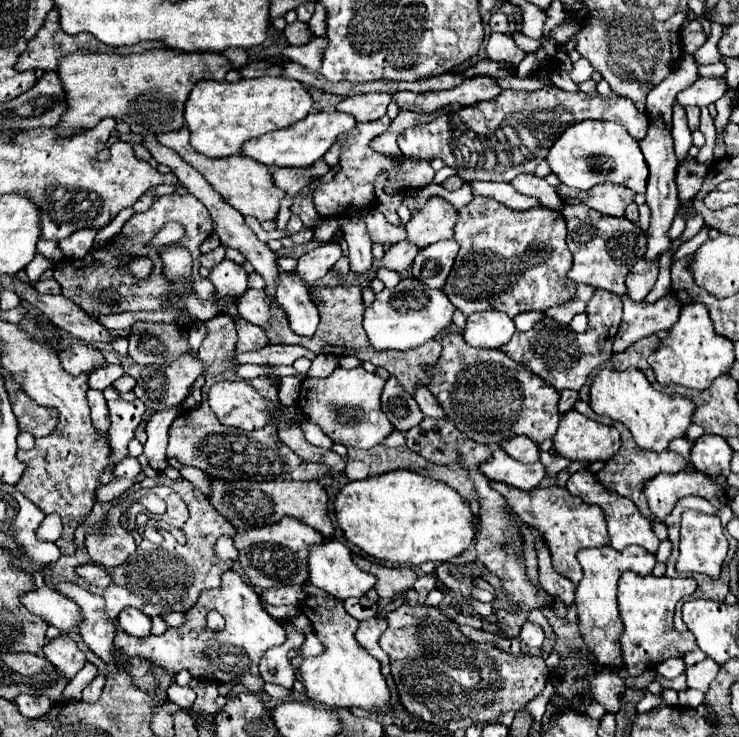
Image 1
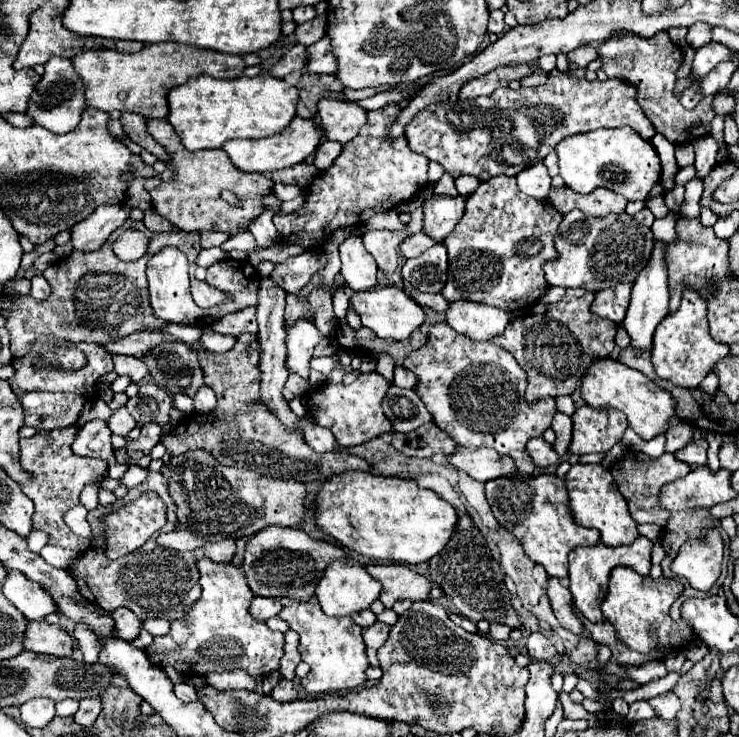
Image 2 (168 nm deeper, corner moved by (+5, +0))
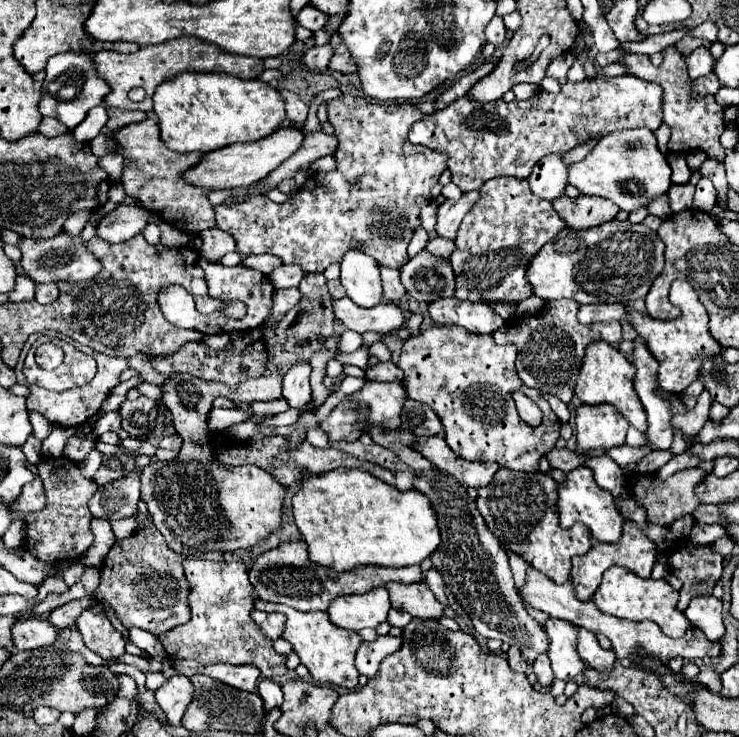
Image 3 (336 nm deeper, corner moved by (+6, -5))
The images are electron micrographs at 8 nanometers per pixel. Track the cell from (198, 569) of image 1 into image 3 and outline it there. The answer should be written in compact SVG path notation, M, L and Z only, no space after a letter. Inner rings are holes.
M148 516L146 528L134 532L124 540L116 541L102 566L102 582L96 590L96 598L114 608L126 628L142 628L154 636L168 632L170 628L190 620L188 594L190 586L182 570L184 556L172 552L162 534Z

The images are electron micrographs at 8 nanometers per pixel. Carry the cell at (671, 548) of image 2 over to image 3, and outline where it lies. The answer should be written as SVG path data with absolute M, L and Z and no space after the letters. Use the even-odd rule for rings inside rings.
M682 542L678 548L674 548L670 552L670 558L668 558L668 564L670 564L670 570L676 578L682 580L684 588L680 590L680 602L678 602L678 608L684 612L688 602L694 598L694 596L700 596L704 592L712 592L712 586L714 582L720 578L722 574L722 556L712 552L710 546L696 546L692 542Z

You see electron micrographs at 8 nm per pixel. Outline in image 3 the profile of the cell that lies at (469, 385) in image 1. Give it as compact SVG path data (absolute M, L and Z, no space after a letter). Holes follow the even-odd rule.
M434 326L434 328L420 332L418 336L412 336L402 346L398 366L404 372L404 384L406 384L408 396L412 400L434 406L434 412L440 416L440 420L444 424L444 434L446 434L444 438L446 438L448 446L460 458L470 460L470 462L492 460L510 470L538 472L538 460L546 452L550 452L554 448L556 440L560 438L560 422L558 422L556 414L550 410L550 406L542 400L540 390L522 386L522 380L516 376L514 360L516 360L514 344L498 346L492 336L476 336L476 334L462 330L460 326ZM516 390L522 390L528 398L532 398L540 406L540 410L544 414L540 426L536 426L536 428L528 426L518 416L514 400L512 400L512 392L516 392Z

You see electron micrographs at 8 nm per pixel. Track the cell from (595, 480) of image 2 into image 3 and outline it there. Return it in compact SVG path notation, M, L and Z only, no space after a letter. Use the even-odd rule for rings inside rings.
M580 466L566 474L566 480L558 484L558 518L562 528L570 528L574 522L582 522L590 528L594 540L598 542L618 542L622 534L622 516L616 510L614 496L608 490L602 490L594 482L594 472L586 466Z

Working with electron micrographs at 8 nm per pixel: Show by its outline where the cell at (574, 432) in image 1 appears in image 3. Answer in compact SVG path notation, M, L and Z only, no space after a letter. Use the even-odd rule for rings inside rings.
M582 404L576 410L576 450L578 454L588 454L620 446L626 440L628 428L630 424L614 406Z

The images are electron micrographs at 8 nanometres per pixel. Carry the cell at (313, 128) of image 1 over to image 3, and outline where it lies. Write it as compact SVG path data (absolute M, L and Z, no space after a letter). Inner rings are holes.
M288 126L282 130L276 130L274 134L270 134L268 138L256 140L256 142L244 142L244 144L230 144L224 148L218 148L210 154L204 154L202 160L194 166L188 168L186 174L182 174L182 178L192 184L192 186L200 186L200 188L210 188L210 190L222 190L222 188L240 188L240 186L252 186L256 182L260 182L262 178L266 178L274 168L278 168L288 156L292 156L300 144L302 144L304 136L300 132L300 128Z

